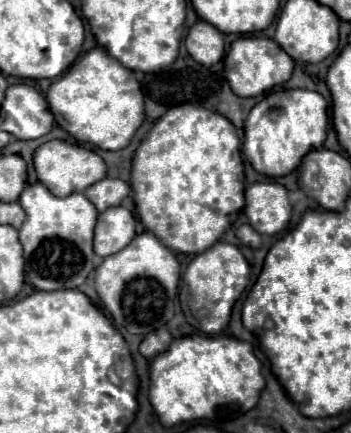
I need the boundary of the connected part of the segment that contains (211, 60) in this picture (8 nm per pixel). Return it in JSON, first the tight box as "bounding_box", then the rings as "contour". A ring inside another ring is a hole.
{"bounding_box":[186,20,224,66],"contour":[[[198,20],[186,36],[186,48],[196,62],[212,66],[224,56],[224,34],[220,30],[214,30],[210,22]]]}

